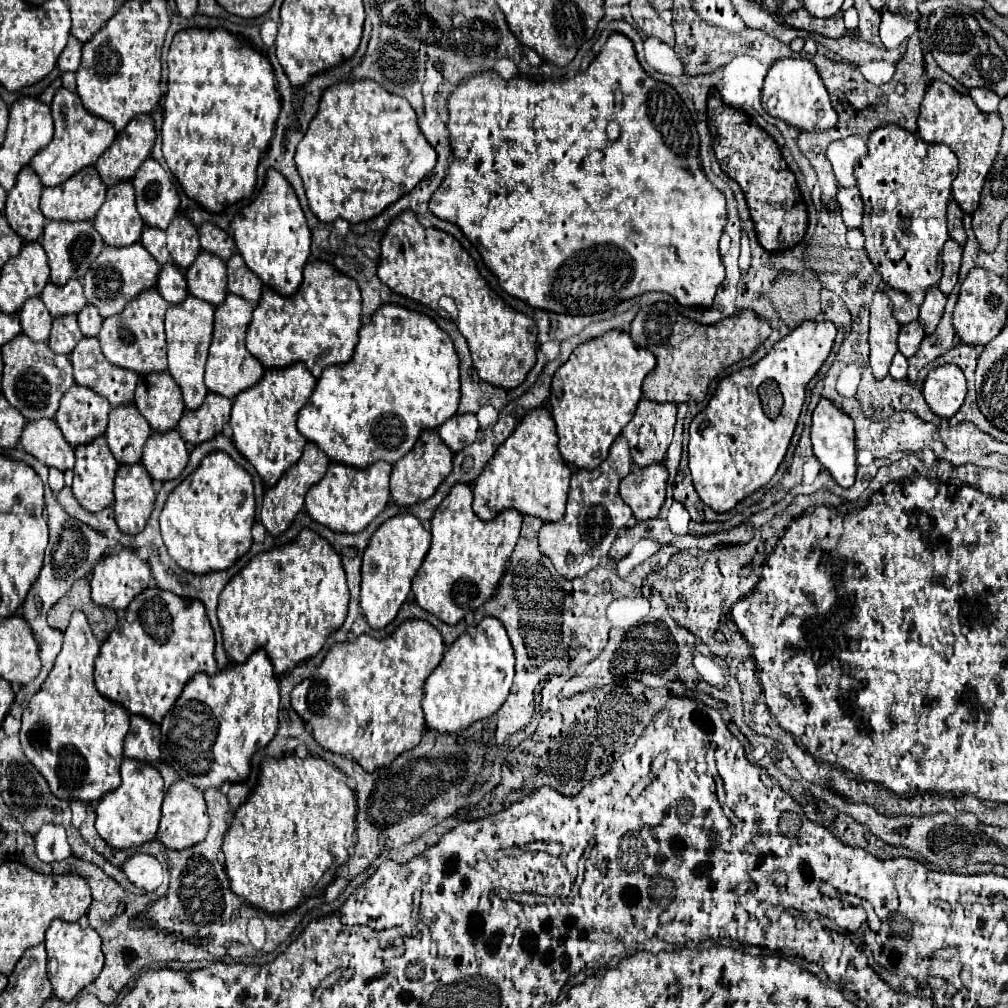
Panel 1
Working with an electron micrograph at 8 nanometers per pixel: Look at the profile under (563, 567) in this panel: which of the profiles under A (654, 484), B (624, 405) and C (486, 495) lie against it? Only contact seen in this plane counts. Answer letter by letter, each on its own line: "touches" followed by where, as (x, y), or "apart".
A: touches (620, 494)
B: touches (606, 456)
C: touches (565, 503)

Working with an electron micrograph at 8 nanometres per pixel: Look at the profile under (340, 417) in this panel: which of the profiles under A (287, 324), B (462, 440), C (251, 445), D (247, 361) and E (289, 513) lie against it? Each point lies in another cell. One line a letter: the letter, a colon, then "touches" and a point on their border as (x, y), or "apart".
A: touches (345, 361)
B: touches (446, 420)
C: touches (300, 410)
D: apart
E: touches (320, 449)

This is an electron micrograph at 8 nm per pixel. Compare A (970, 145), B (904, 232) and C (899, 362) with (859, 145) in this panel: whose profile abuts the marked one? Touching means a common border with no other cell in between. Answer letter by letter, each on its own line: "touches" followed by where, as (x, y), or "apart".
A: apart
B: touches (858, 160)
C: apart

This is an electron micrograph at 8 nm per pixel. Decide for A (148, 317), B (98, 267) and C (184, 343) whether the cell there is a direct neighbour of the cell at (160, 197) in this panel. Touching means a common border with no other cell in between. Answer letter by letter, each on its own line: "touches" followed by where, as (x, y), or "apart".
A: apart
B: apart
C: apart

